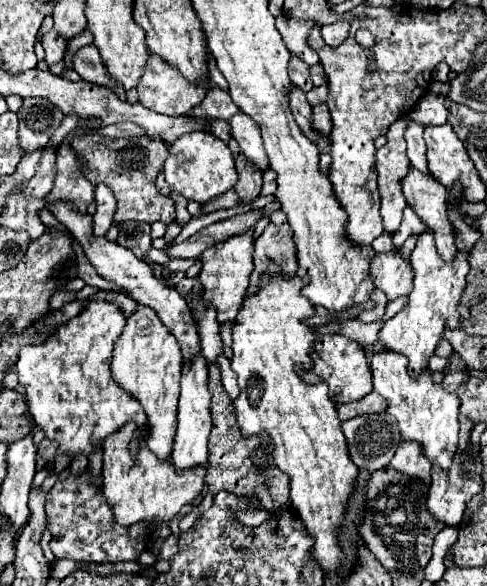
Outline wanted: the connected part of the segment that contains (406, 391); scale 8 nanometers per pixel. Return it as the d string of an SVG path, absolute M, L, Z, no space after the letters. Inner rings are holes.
M377 352L371 360L371 372L373 372L373 388L387 400L387 414L397 418L397 426L401 432L401 440L405 442L417 442L423 448L423 454L431 464L437 464L441 470L449 470L453 464L453 454L457 452L457 434L459 434L459 400L457 396L445 392L441 386L435 386L431 382L431 372L425 372L425 376L413 380L407 374L407 360L401 354L395 352Z

